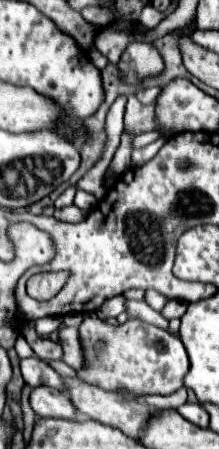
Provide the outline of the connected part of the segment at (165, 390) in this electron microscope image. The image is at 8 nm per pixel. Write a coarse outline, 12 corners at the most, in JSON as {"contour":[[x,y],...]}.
{"contour":[[84,315],[86,367],[108,391],[170,395],[190,369],[180,337]]}

